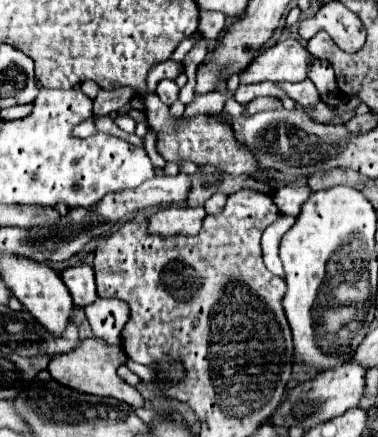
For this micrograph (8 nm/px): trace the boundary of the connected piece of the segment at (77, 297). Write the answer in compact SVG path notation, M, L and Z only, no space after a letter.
M90 265L68 267L60 277L72 295L74 305L86 307L98 299L96 283L94 283L94 269Z

